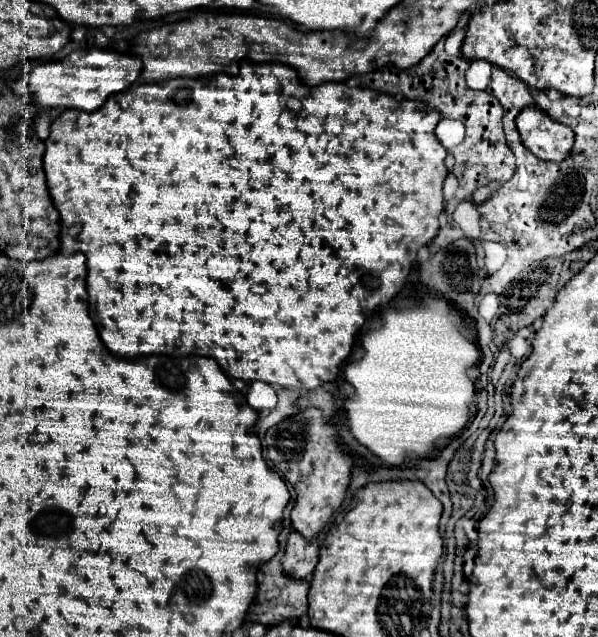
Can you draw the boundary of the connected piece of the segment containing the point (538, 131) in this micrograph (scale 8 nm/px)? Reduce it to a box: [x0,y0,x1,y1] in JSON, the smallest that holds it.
[516,105,574,161]

